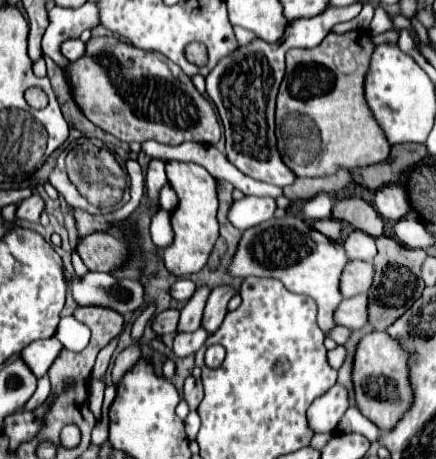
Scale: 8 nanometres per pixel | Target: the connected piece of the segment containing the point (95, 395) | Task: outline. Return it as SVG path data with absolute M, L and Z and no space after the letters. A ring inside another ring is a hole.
M91 377L91 385L89 385L89 405L93 407L95 415L101 415L101 403L103 403L103 391L105 391L105 381Z

